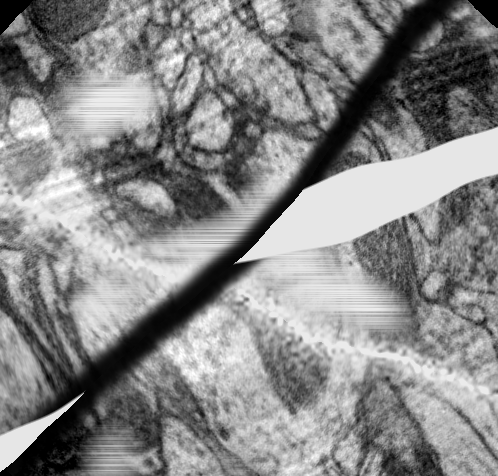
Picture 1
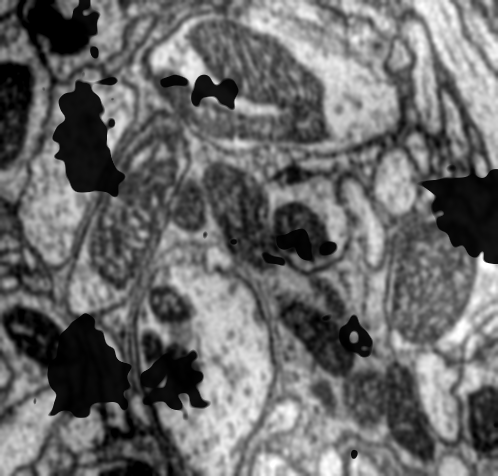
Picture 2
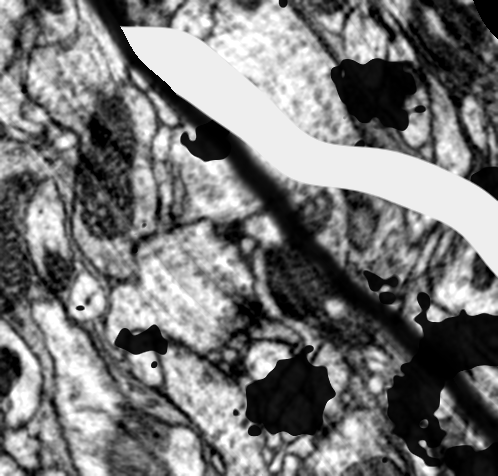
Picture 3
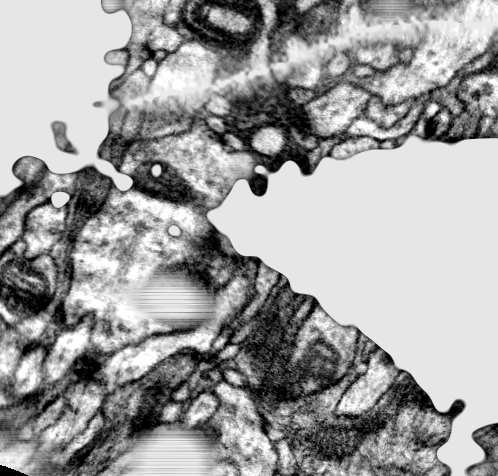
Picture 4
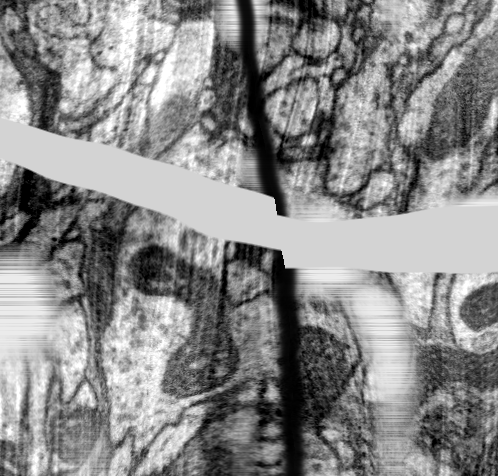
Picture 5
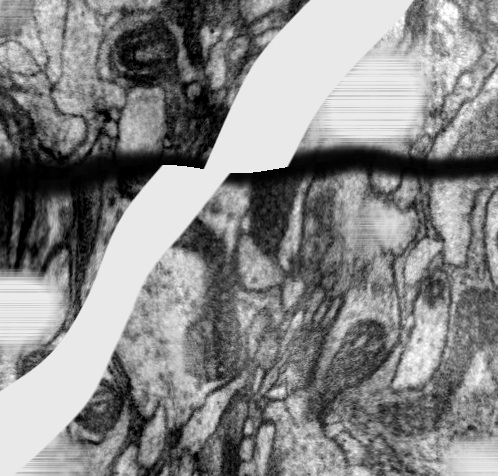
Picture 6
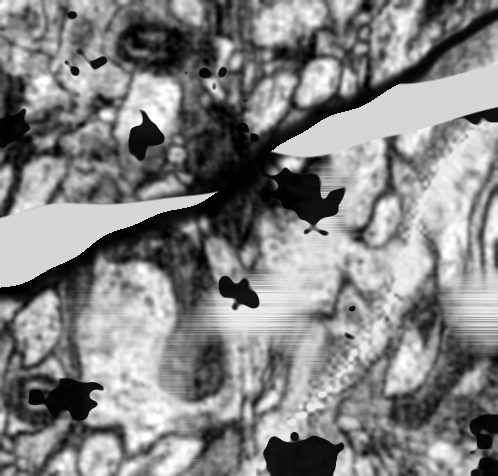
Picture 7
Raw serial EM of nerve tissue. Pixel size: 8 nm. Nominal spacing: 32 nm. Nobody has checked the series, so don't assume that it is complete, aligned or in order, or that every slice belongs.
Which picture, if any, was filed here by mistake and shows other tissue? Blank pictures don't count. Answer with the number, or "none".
2

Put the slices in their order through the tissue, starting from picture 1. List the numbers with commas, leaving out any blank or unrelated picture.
1, 3, 7, 5, 6, 4

